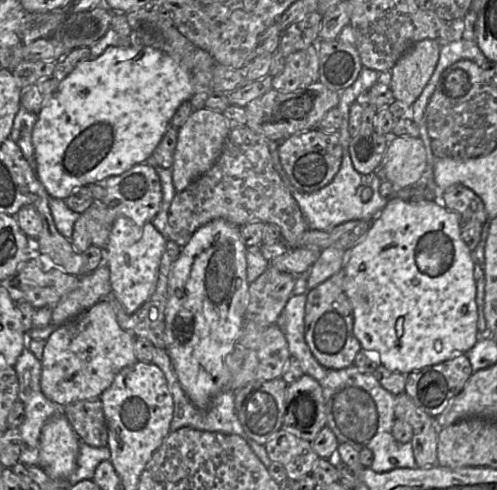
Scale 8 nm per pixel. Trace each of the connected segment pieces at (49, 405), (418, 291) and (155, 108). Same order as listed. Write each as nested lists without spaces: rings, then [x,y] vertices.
[[[28,341],[26,347],[18,357],[14,368],[19,380],[18,400],[20,400],[24,404],[25,408],[25,420],[18,427],[21,435],[21,450],[19,461],[26,466],[39,466],[41,430],[49,419],[51,419],[55,415],[63,413],[64,406],[52,402],[43,394],[40,385],[42,363],[28,348]]]
[[[399,197],[388,200],[382,211],[370,222],[364,238],[347,251],[344,264],[344,290],[353,310],[353,333],[358,339],[362,350],[376,356],[380,365],[394,373],[407,375],[453,358],[466,354],[480,339],[477,329],[476,283],[474,279],[474,252],[471,252],[461,238],[461,218],[448,210],[439,198],[422,201],[405,201]]]
[[[109,46],[97,58],[90,58],[77,66],[65,79],[63,79],[56,92],[37,114],[37,121],[33,128],[32,143],[35,153],[35,173],[45,187],[50,197],[64,200],[74,190],[88,186],[91,183],[103,183],[107,178],[118,176],[130,170],[137,164],[147,161],[161,142],[179,106],[189,101],[196,93],[189,74],[182,69],[170,56],[160,50],[149,46],[120,47]]]

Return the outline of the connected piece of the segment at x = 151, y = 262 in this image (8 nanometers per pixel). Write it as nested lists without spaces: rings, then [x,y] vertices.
[[[119,217],[112,224],[109,243],[104,251],[104,264],[110,270],[112,293],[129,315],[134,314],[155,292],[167,242],[168,239],[152,222],[139,227],[130,218]]]

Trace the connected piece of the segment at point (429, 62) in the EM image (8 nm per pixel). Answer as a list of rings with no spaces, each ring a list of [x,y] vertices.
[[[424,39],[415,43],[391,70],[390,88],[396,101],[411,107],[429,82],[439,60],[440,44]]]

